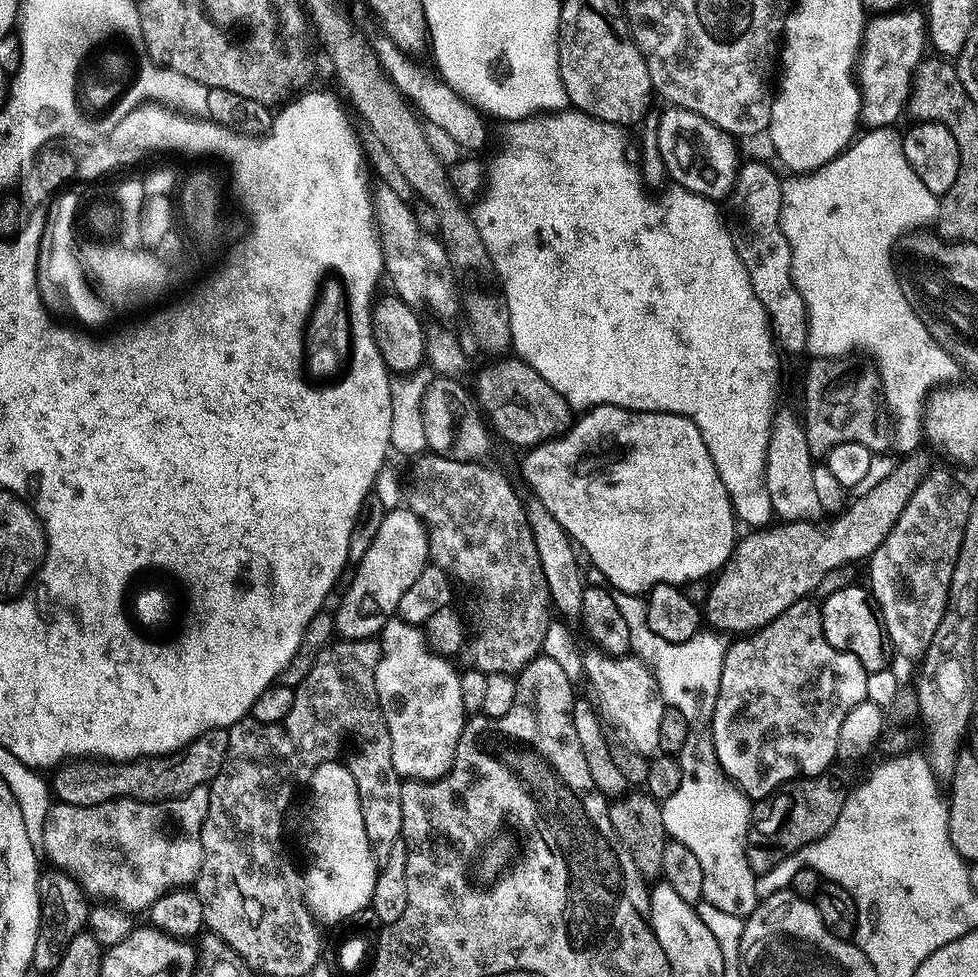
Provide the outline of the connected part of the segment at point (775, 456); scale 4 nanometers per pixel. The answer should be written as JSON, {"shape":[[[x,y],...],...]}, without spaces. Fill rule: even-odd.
{"shape":[[[781,411],[772,422],[772,431],[768,434],[768,455],[764,457],[764,491],[767,492],[772,511],[781,521],[806,520],[819,521],[825,515],[822,502],[814,490],[814,457],[804,425],[790,413]]]}

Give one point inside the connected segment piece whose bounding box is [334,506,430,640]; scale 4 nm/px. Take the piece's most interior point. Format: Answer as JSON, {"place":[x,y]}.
{"place":[399,553]}

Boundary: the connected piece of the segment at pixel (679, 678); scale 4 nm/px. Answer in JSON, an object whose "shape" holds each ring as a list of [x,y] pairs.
{"shape":[[[621,595],[619,602],[630,630],[631,651],[647,664],[658,682],[665,705],[686,714],[694,744],[696,740],[696,757],[683,761],[677,792],[662,802],[662,822],[669,837],[689,847],[702,864],[703,899],[726,914],[747,918],[758,903],[758,876],[748,861],[748,825],[754,819],[754,804],[724,772],[716,757],[711,729],[729,641],[719,631],[701,630],[686,642],[670,642],[648,625],[648,606],[639,595]]]}

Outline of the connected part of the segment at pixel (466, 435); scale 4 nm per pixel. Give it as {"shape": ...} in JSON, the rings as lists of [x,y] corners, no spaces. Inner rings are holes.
{"shape":[[[437,375],[430,380],[428,388],[421,398],[422,426],[425,427],[425,442],[435,455],[445,456],[451,460],[479,461],[481,458],[487,457],[484,455],[488,452],[489,425],[486,423],[486,420],[486,425],[484,425],[484,420],[480,417],[482,408],[478,403],[477,397],[473,394],[471,396],[459,383],[461,383],[459,379],[449,378],[445,375]]]}

